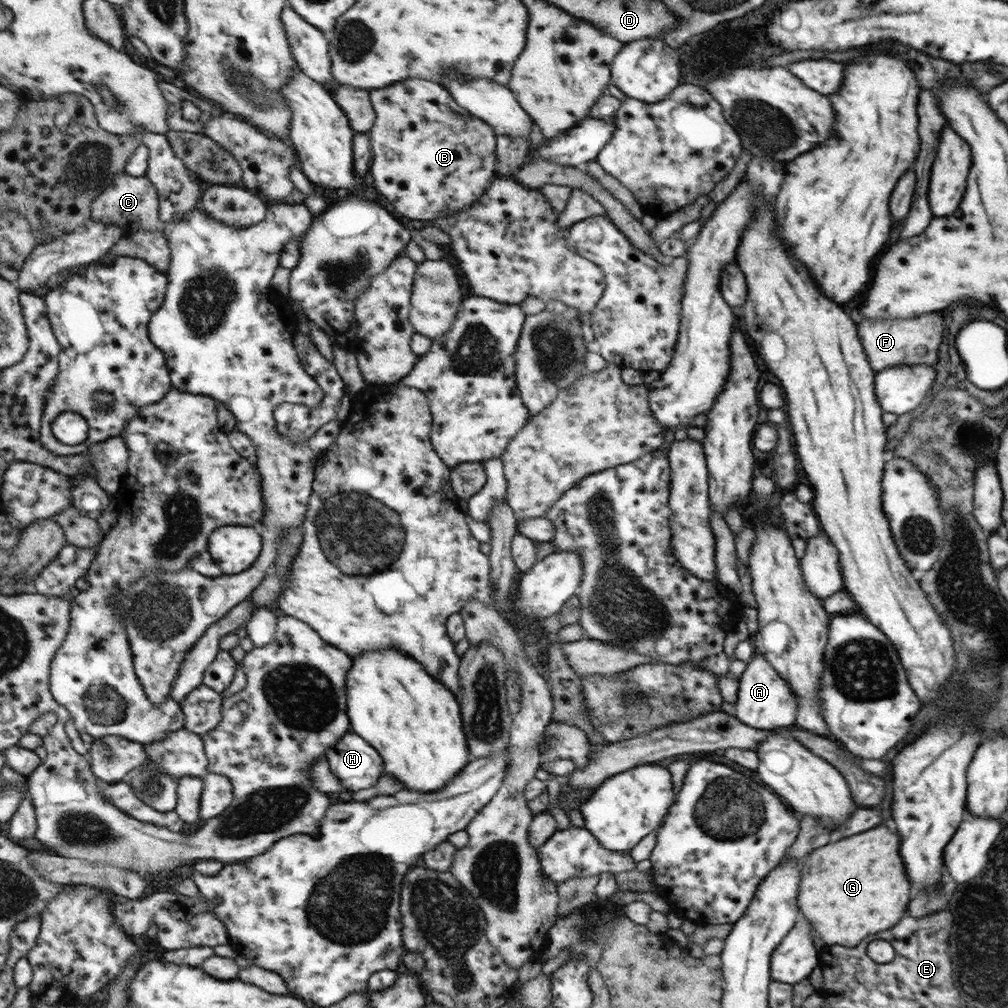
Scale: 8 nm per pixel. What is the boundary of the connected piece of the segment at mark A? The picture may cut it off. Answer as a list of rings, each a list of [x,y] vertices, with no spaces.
[[[756,652],[751,657],[751,661],[747,663],[746,669],[739,678],[738,686],[733,715],[740,722],[760,730],[774,730],[797,722],[796,710],[800,710],[798,697],[789,682],[778,674],[777,669],[764,655]]]

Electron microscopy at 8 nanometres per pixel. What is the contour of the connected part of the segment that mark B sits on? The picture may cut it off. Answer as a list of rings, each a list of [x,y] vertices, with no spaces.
[[[409,78],[369,93],[375,110],[375,121],[369,131],[374,156],[370,174],[374,178],[374,188],[392,202],[394,212],[402,214],[399,216],[402,220],[410,218],[426,224],[450,213],[462,213],[477,204],[497,176],[494,127],[462,108],[446,87],[424,78]]]

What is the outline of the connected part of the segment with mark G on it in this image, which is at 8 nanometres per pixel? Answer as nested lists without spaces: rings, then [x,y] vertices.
[[[876,826],[868,832],[844,838],[836,844],[826,844],[814,850],[802,866],[802,912],[812,922],[818,936],[826,945],[854,947],[868,934],[890,930],[904,914],[910,902],[910,880],[900,858],[900,836],[886,826]]]

